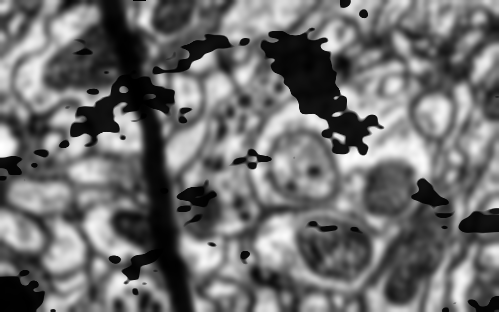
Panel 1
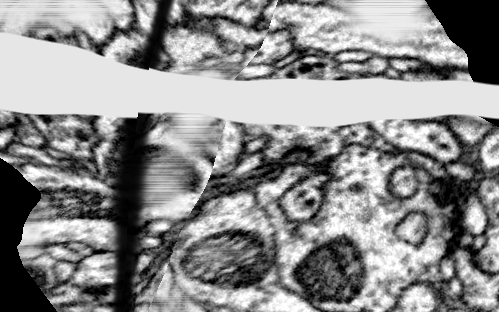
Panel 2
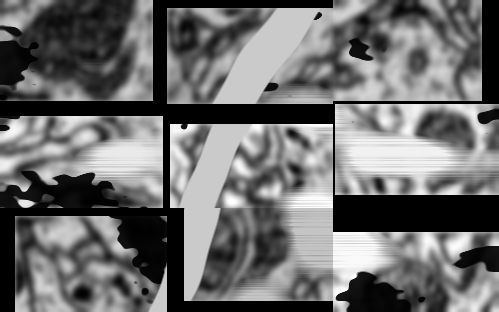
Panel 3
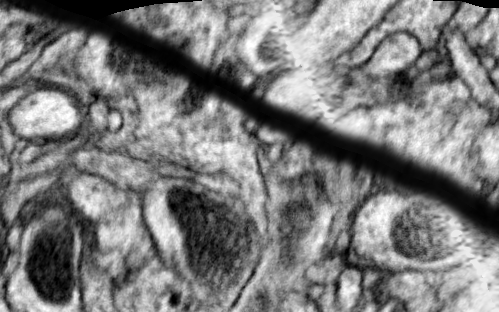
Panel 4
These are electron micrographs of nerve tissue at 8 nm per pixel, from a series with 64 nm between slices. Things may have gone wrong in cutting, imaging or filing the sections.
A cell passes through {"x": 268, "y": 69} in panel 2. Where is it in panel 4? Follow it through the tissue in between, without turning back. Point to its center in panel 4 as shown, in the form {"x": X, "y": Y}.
{"x": 295, "y": 163}

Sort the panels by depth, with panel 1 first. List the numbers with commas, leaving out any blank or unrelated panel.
1, 4, 3, 2

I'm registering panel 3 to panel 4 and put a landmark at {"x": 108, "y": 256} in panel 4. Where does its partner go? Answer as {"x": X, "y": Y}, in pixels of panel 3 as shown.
{"x": 49, "y": 248}

